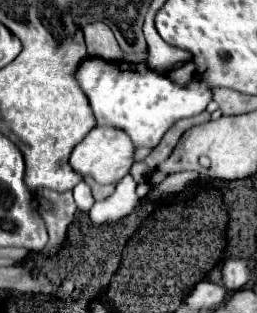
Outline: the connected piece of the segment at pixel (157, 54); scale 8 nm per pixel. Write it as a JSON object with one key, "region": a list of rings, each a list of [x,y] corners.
{"region":[[[146,18],[146,22],[144,22],[144,36],[146,36],[148,45],[146,66],[154,68],[156,72],[168,74],[174,68],[174,64],[182,64],[192,58],[190,52],[186,52],[182,48],[174,48],[158,36],[158,32],[154,28],[154,20],[150,20],[150,18]]]}

